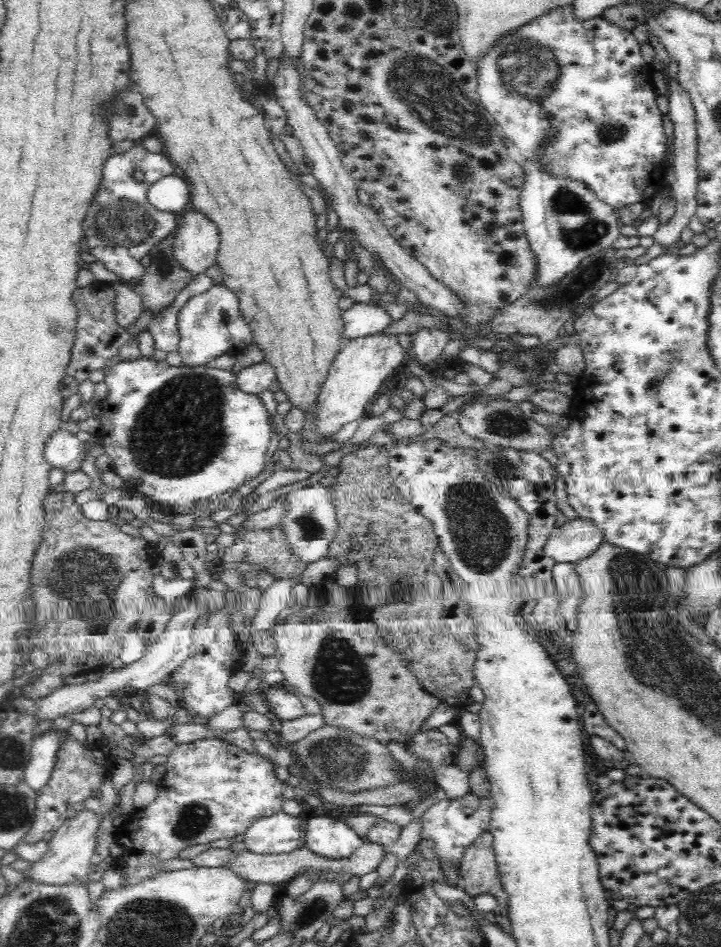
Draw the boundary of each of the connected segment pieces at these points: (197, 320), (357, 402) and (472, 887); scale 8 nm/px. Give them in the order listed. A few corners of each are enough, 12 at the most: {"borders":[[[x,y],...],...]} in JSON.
{"borders":[[[223,283],[178,314],[181,364],[233,359],[253,341]],[[396,336],[351,338],[318,394],[318,432],[369,411],[405,368]],[[482,832],[461,862],[464,892],[493,896],[508,918],[494,837]]]}

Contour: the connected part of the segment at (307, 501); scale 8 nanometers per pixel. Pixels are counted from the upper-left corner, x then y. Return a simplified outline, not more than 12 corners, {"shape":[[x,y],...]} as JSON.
{"shape":[[329,486],[286,495],[291,550],[324,558],[337,530]]}

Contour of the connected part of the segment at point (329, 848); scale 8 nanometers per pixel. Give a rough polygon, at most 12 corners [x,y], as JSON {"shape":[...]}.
{"shape":[[334,812],[304,818],[305,843],[328,859],[345,859],[362,846]]}

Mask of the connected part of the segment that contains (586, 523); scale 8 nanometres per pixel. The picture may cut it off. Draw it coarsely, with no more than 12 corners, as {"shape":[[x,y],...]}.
{"shape":[[563,520],[544,553],[575,563],[607,543],[594,521]]}

